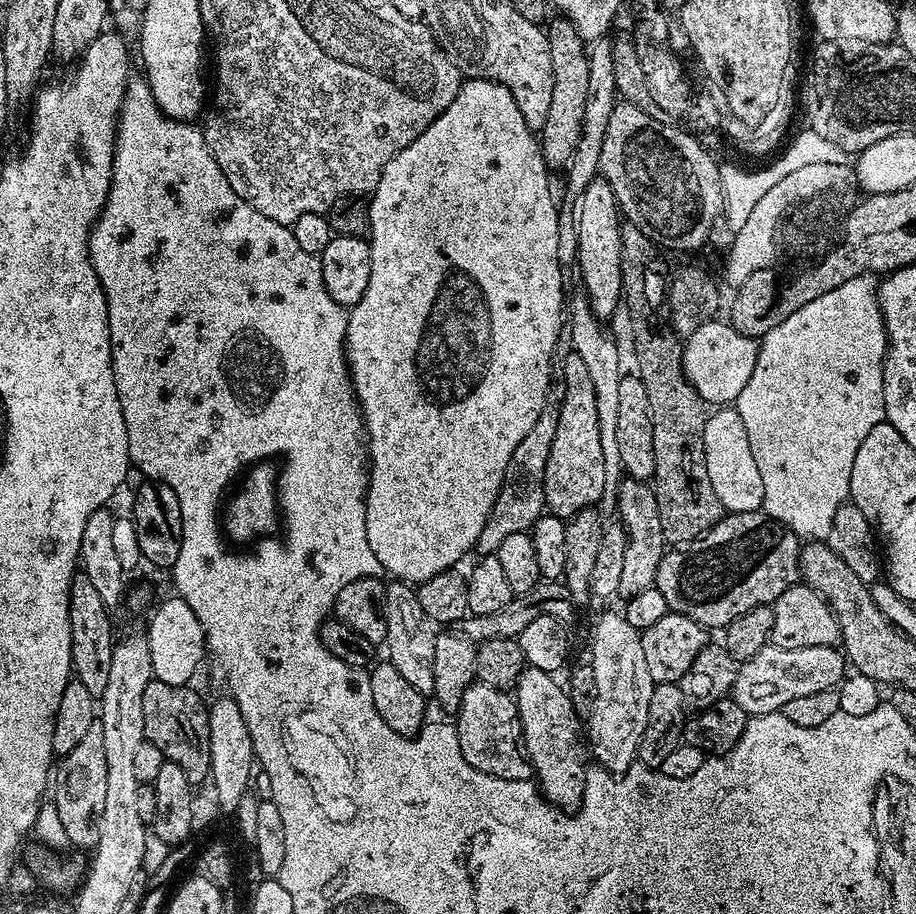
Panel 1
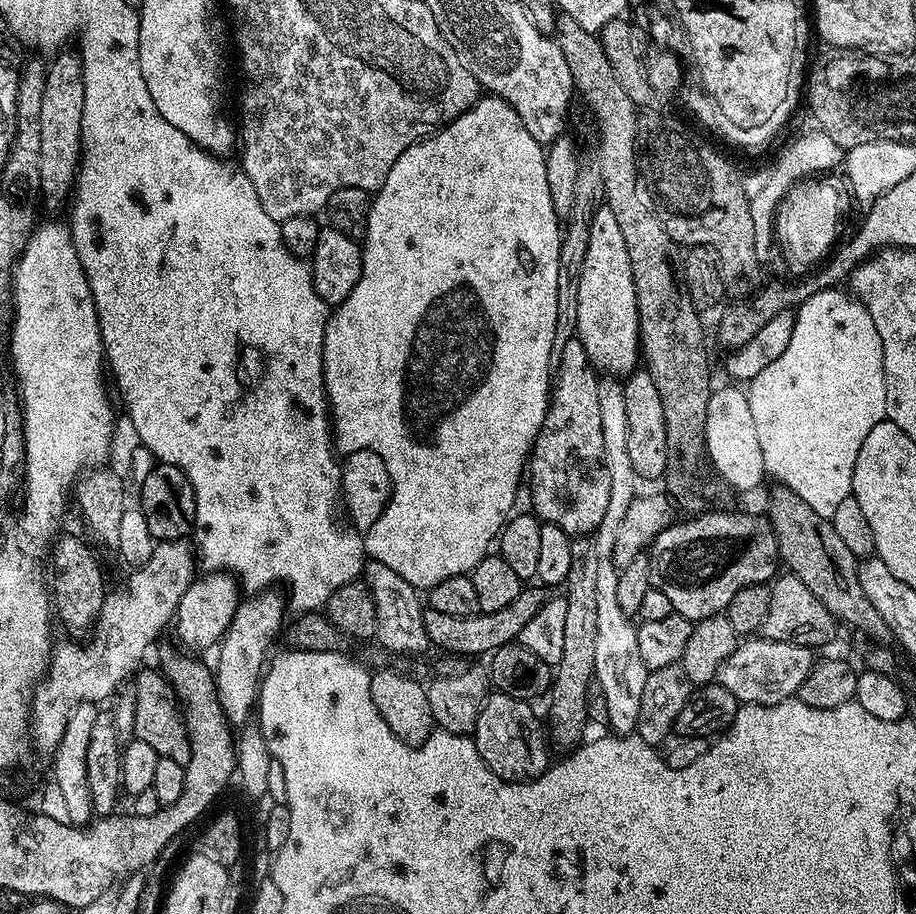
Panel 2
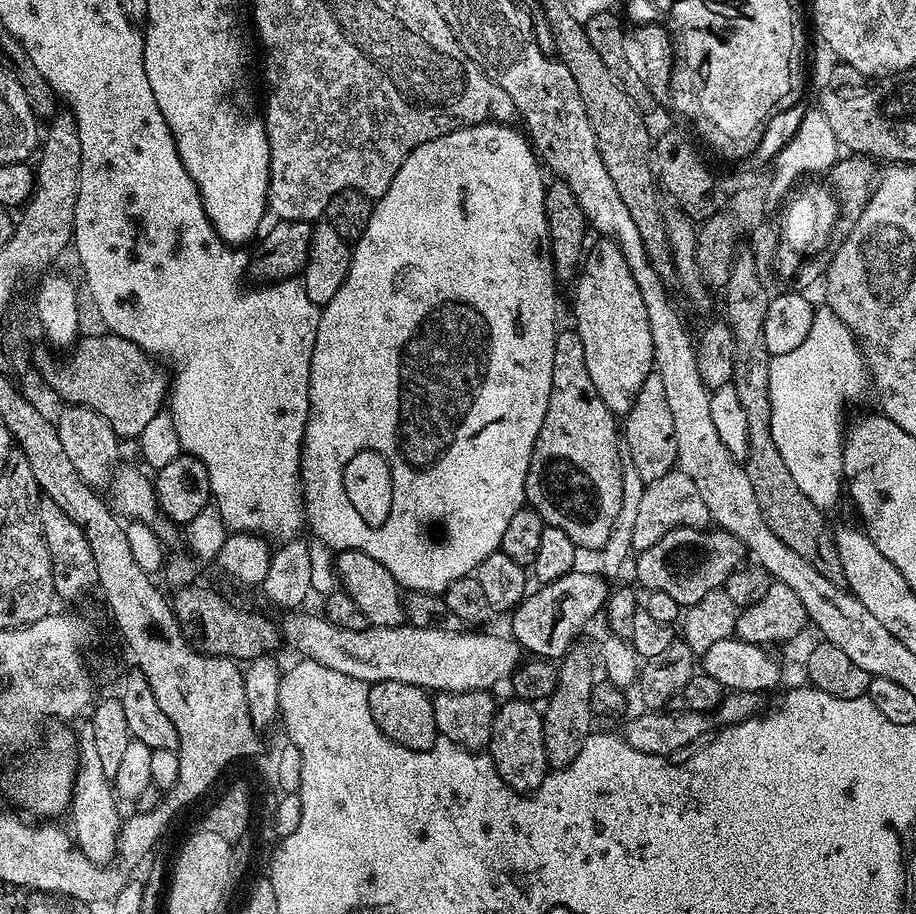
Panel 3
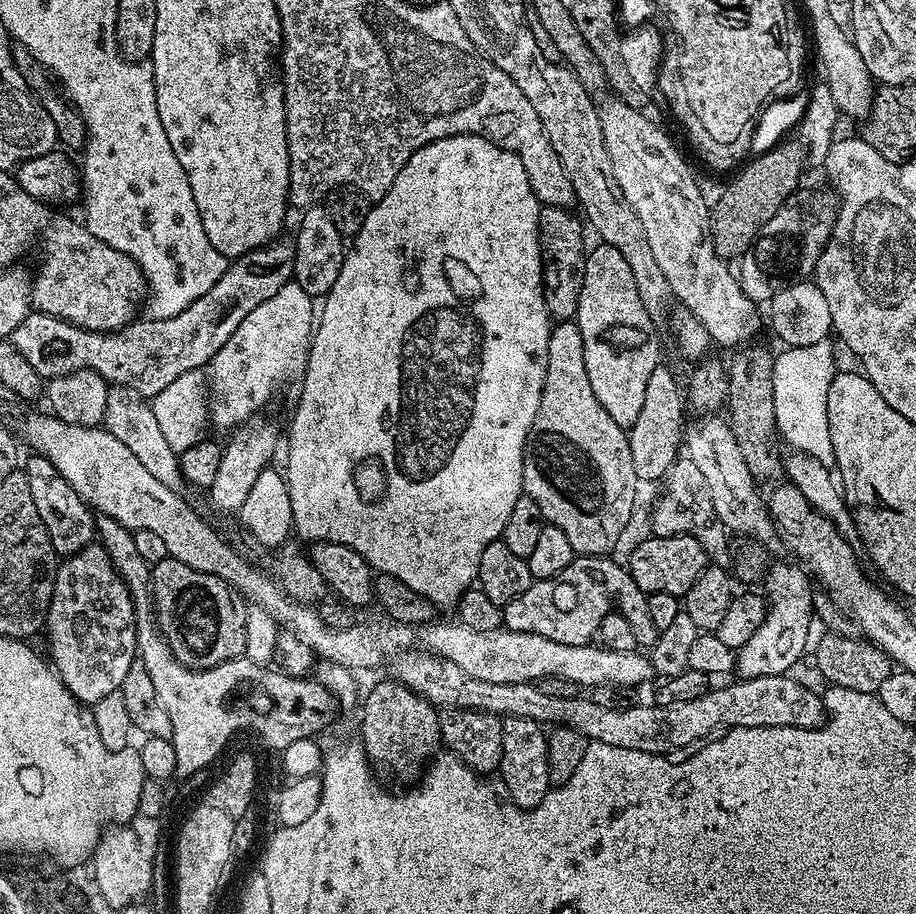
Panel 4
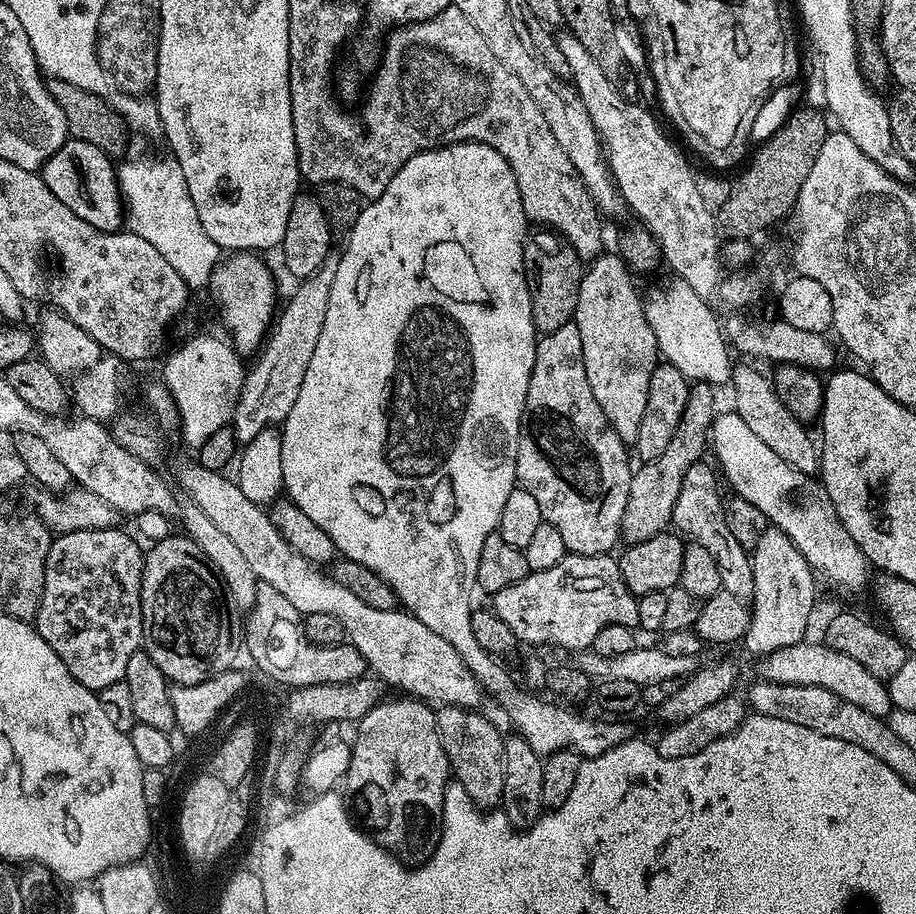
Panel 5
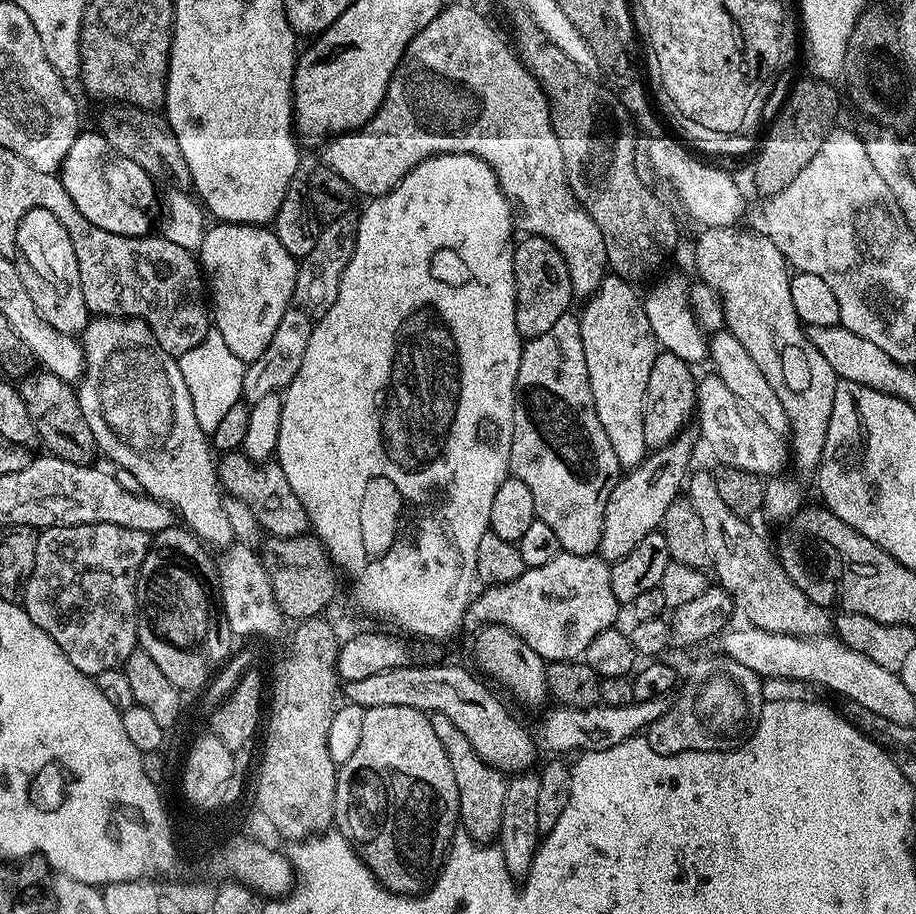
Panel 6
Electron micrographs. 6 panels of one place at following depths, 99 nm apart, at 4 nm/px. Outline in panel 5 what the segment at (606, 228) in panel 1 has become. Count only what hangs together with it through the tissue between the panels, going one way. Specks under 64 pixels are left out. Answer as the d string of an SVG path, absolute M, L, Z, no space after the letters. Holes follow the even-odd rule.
M608 250L596 257L587 265L584 277L580 283L578 290L578 306L574 322L578 326L578 334L582 334L582 358L586 362L586 378L590 378L590 390L594 390L594 398L598 398L598 406L602 406L602 414L606 414L606 418L610 422L610 426L614 426L614 434L618 434L618 438L622 438L622 442L629 446L635 445L638 438L638 430L642 426L642 414L646 411L646 394L650 390L650 374L654 374L658 363L658 351L656 340L650 324L647 322L646 314L644 313L644 301L642 292L636 289L636 284L633 273L630 271L627 264L624 262L623 256L615 251Z

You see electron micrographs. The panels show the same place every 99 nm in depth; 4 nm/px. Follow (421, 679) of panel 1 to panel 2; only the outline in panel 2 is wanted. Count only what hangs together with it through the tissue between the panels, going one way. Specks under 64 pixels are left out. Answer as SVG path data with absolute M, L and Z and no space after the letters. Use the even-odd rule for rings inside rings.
M369 559L365 563L362 582L374 598L374 610L378 610L378 630L375 643L381 644L388 652L424 652L429 651L428 635L424 625L424 609L421 593L402 574L382 566L382 562Z

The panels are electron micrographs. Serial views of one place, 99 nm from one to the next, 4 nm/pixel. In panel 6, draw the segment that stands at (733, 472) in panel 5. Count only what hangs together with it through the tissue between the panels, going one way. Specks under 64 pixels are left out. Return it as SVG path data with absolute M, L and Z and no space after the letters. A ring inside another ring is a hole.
M709 374L708 377L701 379L696 385L696 411L695 415L700 416L700 424L698 423L698 432L706 443L712 447L714 455L720 459L719 463L725 468L737 468L743 472L749 472L759 478L766 476L776 476L784 468L784 463L789 463L790 448L787 443L778 434L774 434L774 430L770 430L770 426L766 426L766 422L757 420L747 408L743 407L738 398L734 398L734 394L730 394L730 386L726 386L726 382L722 382L722 378L715 374Z

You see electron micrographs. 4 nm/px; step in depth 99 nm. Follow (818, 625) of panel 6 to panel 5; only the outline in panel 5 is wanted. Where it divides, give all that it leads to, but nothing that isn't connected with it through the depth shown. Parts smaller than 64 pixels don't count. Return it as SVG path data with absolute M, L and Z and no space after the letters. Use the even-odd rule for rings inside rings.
M692 464L690 470L686 470L686 478L682 478L682 490L678 490L678 502L674 502L671 527L689 541L706 546L720 571L721 589L734 594L734 598L748 602L752 599L752 558L749 549L743 548L738 538L730 534L730 526L726 526L725 501L720 500L720 488L716 485L718 472L709 464Z

